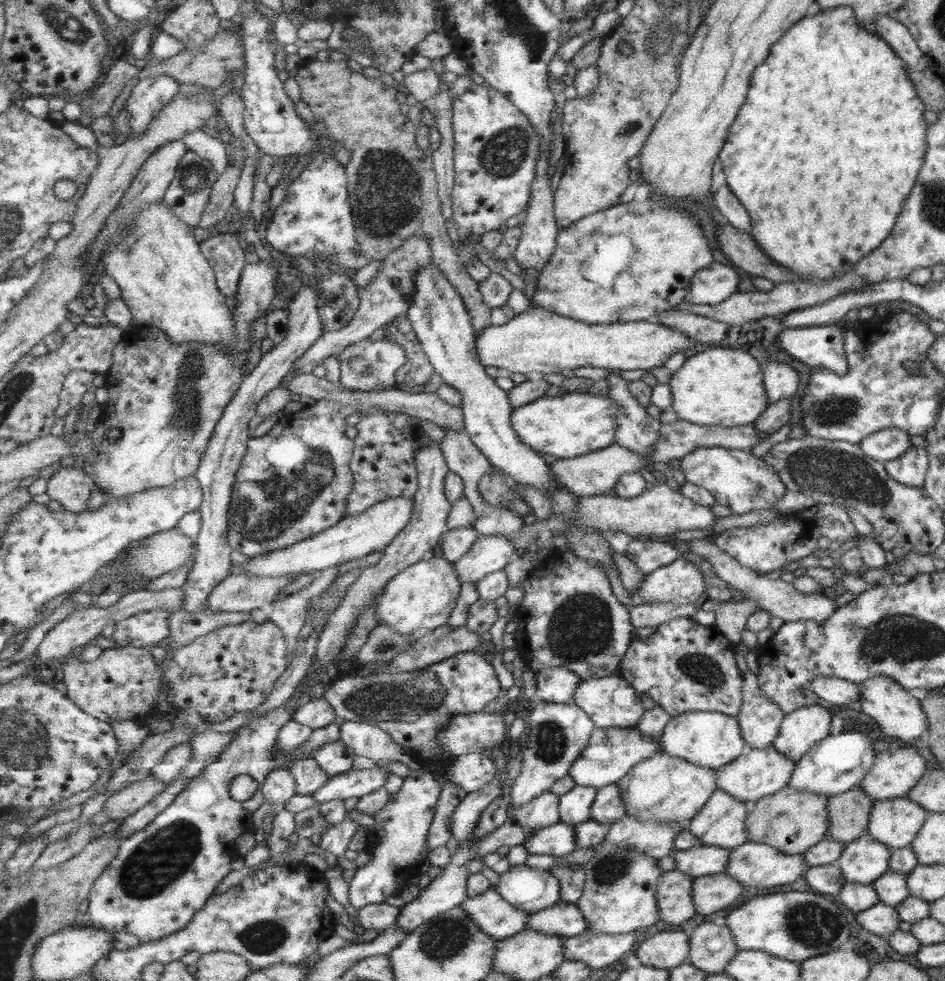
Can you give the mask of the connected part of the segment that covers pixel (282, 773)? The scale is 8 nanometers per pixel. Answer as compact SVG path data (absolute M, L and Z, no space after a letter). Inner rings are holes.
M275 769L261 785L266 801L276 807L287 804L293 796L297 796L297 779L286 769Z

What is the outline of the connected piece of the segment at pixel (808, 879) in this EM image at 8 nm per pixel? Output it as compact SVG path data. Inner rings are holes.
M835 864L810 866L803 878L811 891L822 896L837 896L837 892L845 883L845 877Z

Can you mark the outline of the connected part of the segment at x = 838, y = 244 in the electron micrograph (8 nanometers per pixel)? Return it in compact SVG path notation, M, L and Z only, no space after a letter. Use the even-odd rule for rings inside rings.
M837 6L832 10L822 10L822 12L818 11L816 14L803 17L770 47L770 52L763 61L762 65L753 70L746 101L738 110L729 128L725 145L715 161L721 165L721 171L725 175L725 186L729 187L731 193L740 200L741 206L745 207L745 211L749 212L747 216L751 219L751 230L747 233L754 238L759 249L763 250L771 261L791 269L791 272L797 274L801 279L825 281L841 277L845 272L852 270L853 265L863 255L879 246L879 243L887 238L893 228L895 218L903 208L909 188L915 184L915 178L923 164L923 155L927 151L925 130L927 130L928 123L923 118L925 105L917 97L914 83L904 70L907 67L903 59L878 35L869 29L866 30L864 26L858 26L854 18L854 10L849 6Z

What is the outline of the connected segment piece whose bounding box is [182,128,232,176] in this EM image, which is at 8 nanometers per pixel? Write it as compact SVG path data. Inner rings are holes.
M199 128L185 135L182 141L188 147L188 151L195 152L211 162L218 176L221 176L227 167L231 166L230 147L227 142L221 142L219 138L213 138Z

